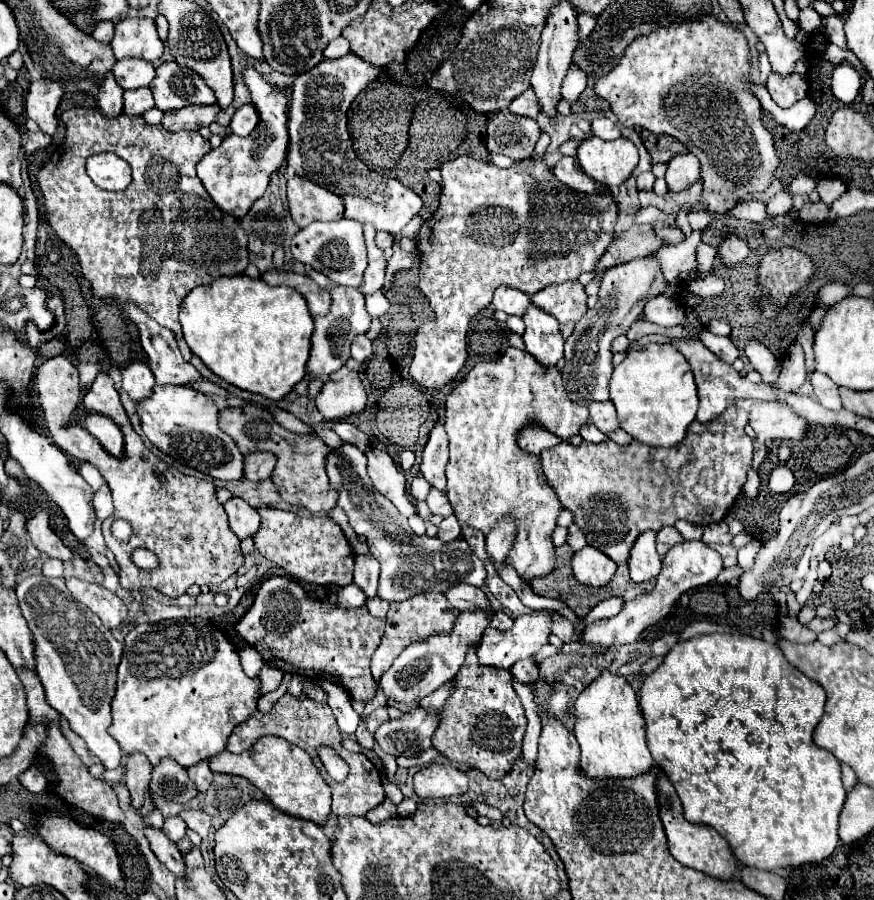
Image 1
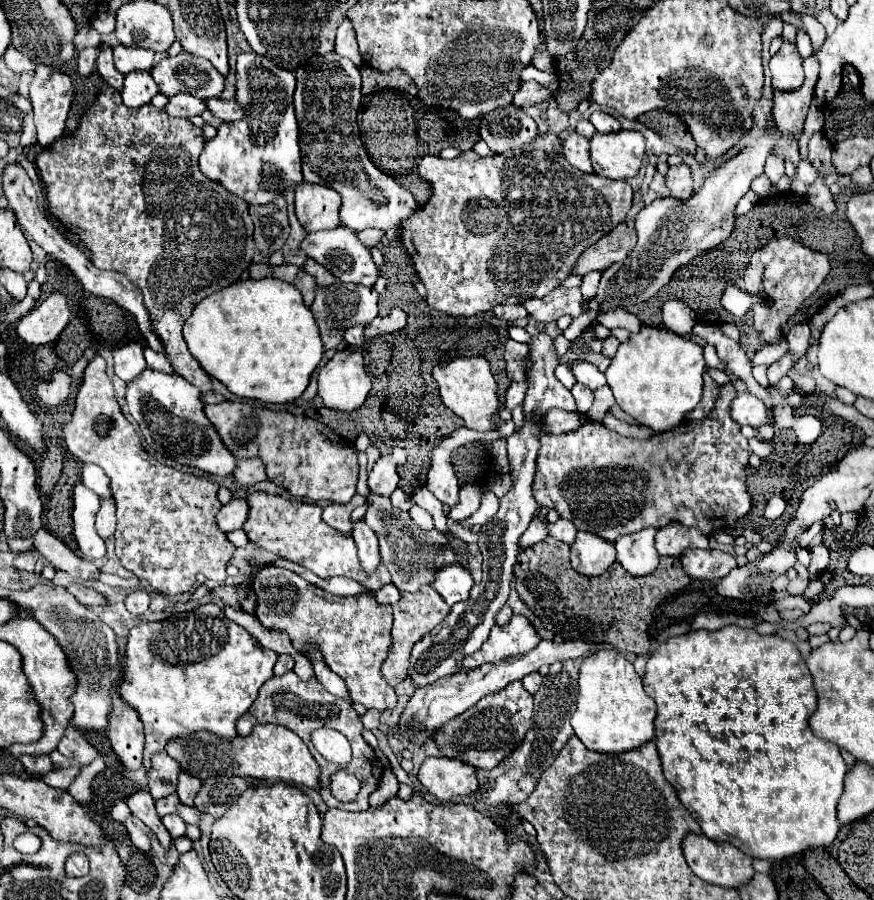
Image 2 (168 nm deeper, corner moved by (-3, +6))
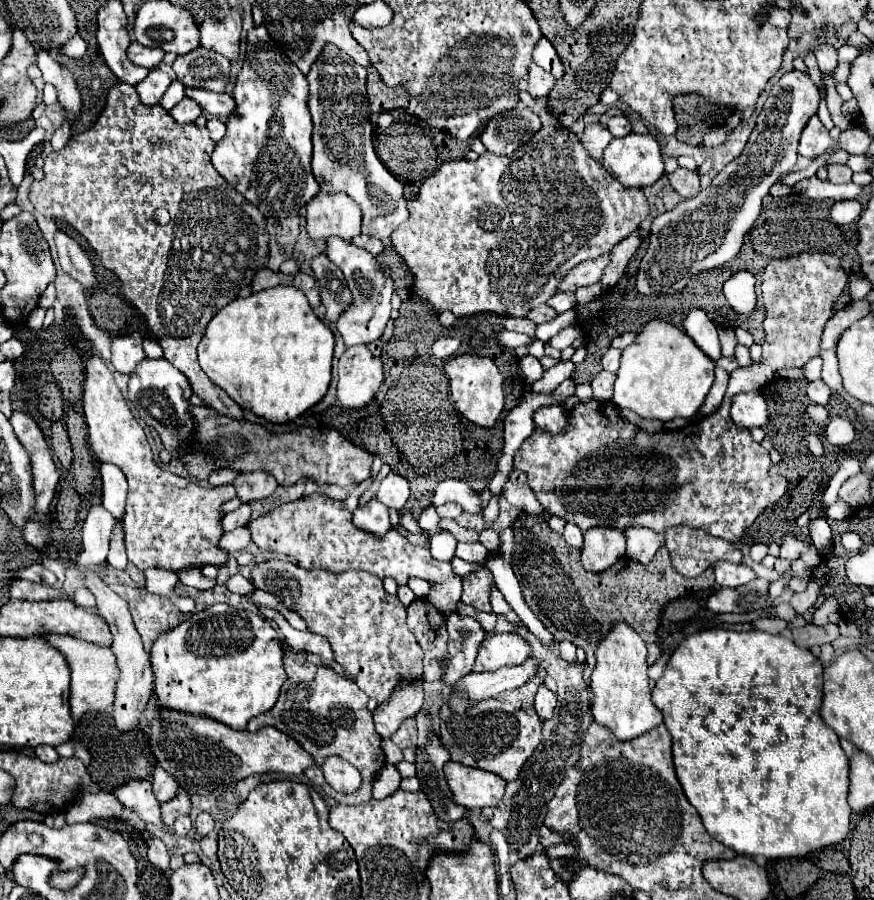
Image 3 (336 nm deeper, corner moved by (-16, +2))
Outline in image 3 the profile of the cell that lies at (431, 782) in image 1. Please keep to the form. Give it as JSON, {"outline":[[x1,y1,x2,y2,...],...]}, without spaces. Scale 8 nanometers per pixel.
{"outline":[[450,761,446,765,446,777,454,801,466,809,494,807,504,797,506,781,496,773]]}

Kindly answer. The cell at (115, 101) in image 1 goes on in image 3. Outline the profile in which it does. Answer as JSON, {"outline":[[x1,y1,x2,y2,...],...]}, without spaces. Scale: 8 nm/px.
{"outline":[[108,1,98,11,98,45,104,55,106,65,110,71,128,85,138,85,146,75,148,69,140,69,132,65,126,57,126,49,130,45,130,31,128,31,128,17,122,9,120,1]]}

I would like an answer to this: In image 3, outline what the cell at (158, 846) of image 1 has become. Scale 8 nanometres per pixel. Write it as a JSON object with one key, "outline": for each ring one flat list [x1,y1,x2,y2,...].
{"outline":[[132,779,132,781,112,789,112,793,120,799,120,803,124,807,132,809,144,823,158,823,158,825,162,825,160,803,156,801,156,797,152,793,150,781]]}

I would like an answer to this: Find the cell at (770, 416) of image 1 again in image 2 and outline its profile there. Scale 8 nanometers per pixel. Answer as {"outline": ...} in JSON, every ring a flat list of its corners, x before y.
{"outline":[[751,393,737,395,737,399,731,405,731,417,735,421,739,421,741,425,751,425,751,427,769,425,769,421,771,421,765,403]]}

